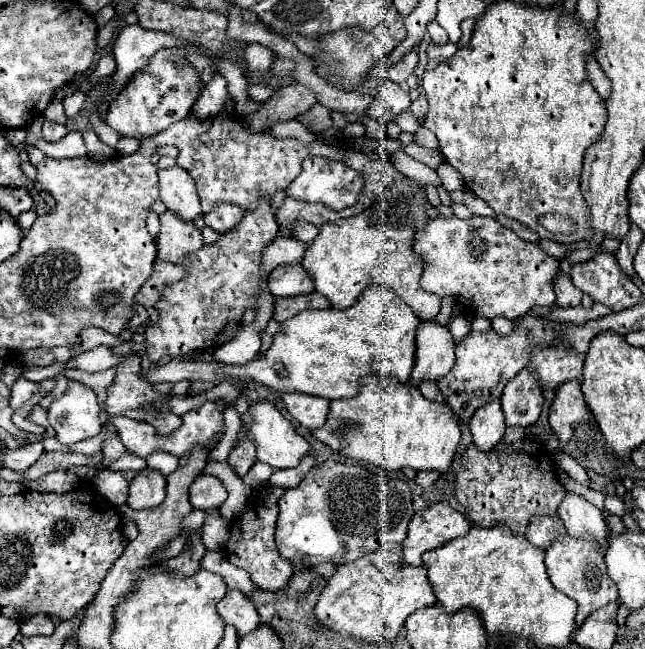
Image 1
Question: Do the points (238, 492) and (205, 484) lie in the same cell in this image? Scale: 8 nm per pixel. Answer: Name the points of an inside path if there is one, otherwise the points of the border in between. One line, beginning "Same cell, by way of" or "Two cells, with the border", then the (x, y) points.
Two cells, with the border (203, 473), (215, 475), (218, 479), (221, 479), (228, 492), (228, 498), (222, 503), (218, 511)

